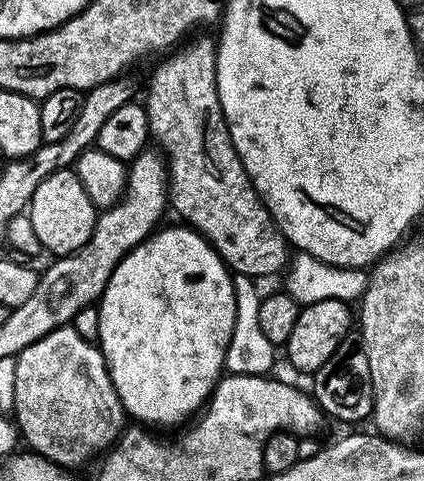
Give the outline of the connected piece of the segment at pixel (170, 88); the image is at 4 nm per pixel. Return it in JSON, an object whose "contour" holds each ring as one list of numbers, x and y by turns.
{"contour":[[208,33,197,34,179,49,173,50,163,60,165,63,153,73,152,88,146,98,150,135,155,142,157,139,161,143,159,146,166,156,166,166,170,172,170,203,174,211,176,207,177,213,188,222,185,224,199,231,236,275,249,275,251,279,263,281,267,275,276,275,285,264,285,267,289,264,290,244,248,178,240,154,236,151,232,129,224,116,216,84,218,43,213,36,211,39,204,34]]}

